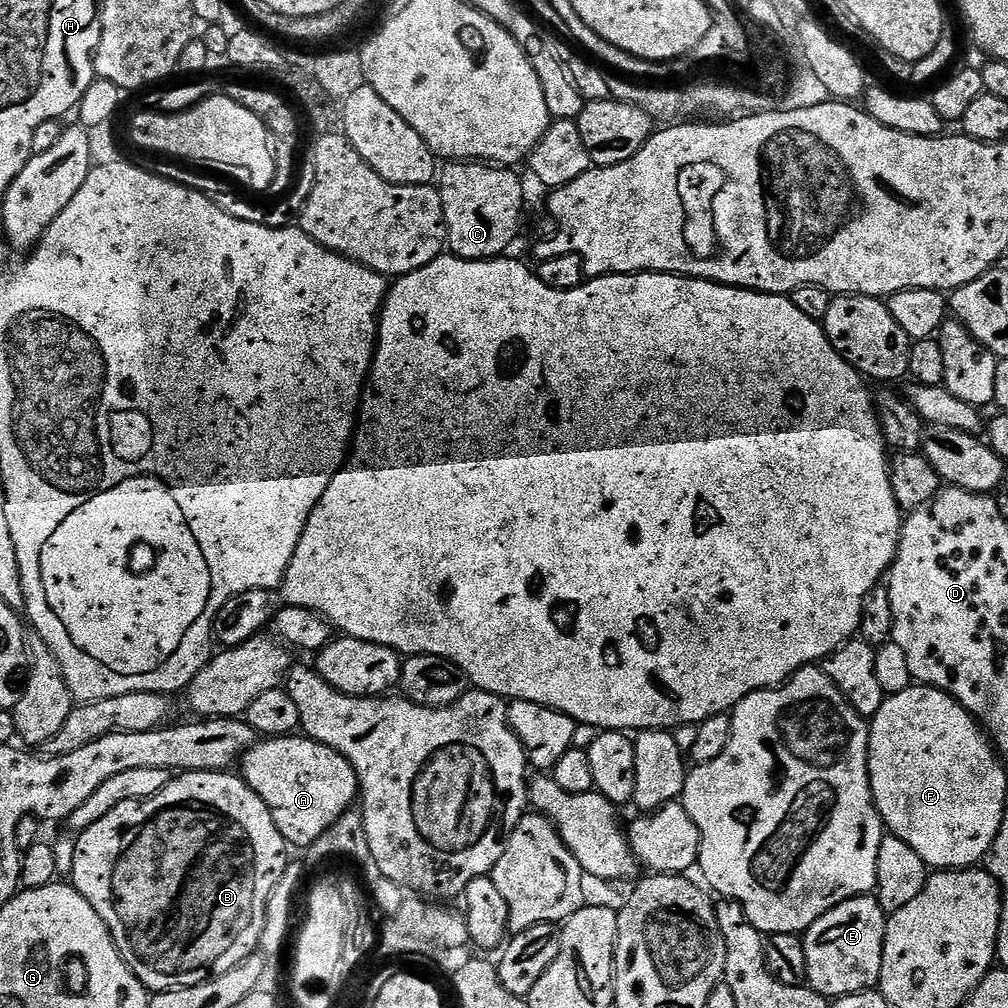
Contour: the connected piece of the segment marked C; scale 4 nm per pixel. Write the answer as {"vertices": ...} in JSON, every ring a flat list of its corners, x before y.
{"vertices":[[454,160,445,163,438,172,438,187,442,198,442,210,444,211,444,225,448,231,446,248,453,256,460,256,463,260,495,260,503,257,504,252,516,240,516,235,520,232,520,223,524,220,524,184,520,181,519,171,508,166,497,166,491,162,469,162,467,160]]}

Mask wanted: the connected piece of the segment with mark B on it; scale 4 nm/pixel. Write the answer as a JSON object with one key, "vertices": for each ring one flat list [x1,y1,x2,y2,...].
{"vertices":[[225,770,223,772,185,772,177,775,166,787,158,790,154,798,122,802,122,806,114,806,114,810,110,810,106,818,98,818,94,826,90,826,75,837,76,849,70,877,71,885,83,894,86,902,94,906,94,910,98,910,126,966,143,982,144,987,153,993,205,984,214,976,226,974,226,970,234,970,234,966,238,966,259,949,262,926,266,918,266,902,278,878,282,878,282,874,288,868,290,848,282,838,278,826,274,826,274,818,266,802,262,802,262,798,254,794,254,790,250,790,250,786,243,778,236,774,231,776,232,774,231,771]]}

